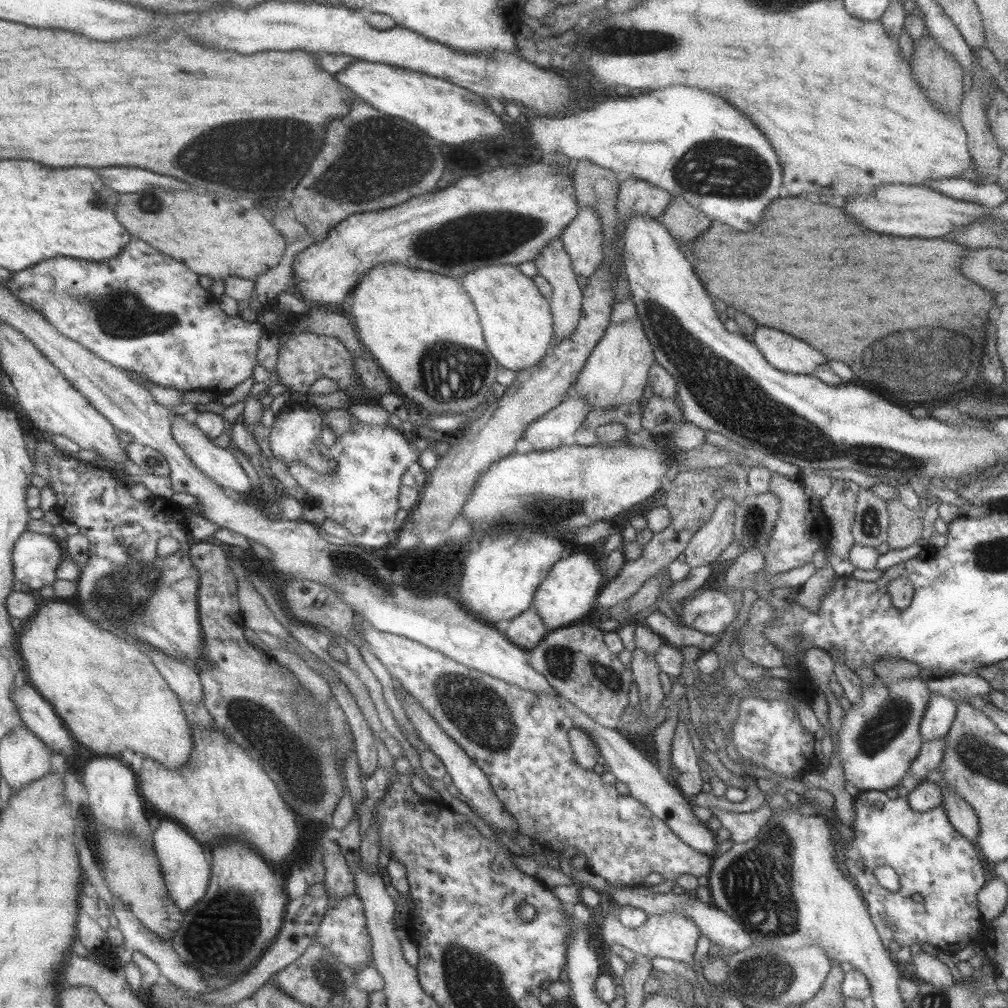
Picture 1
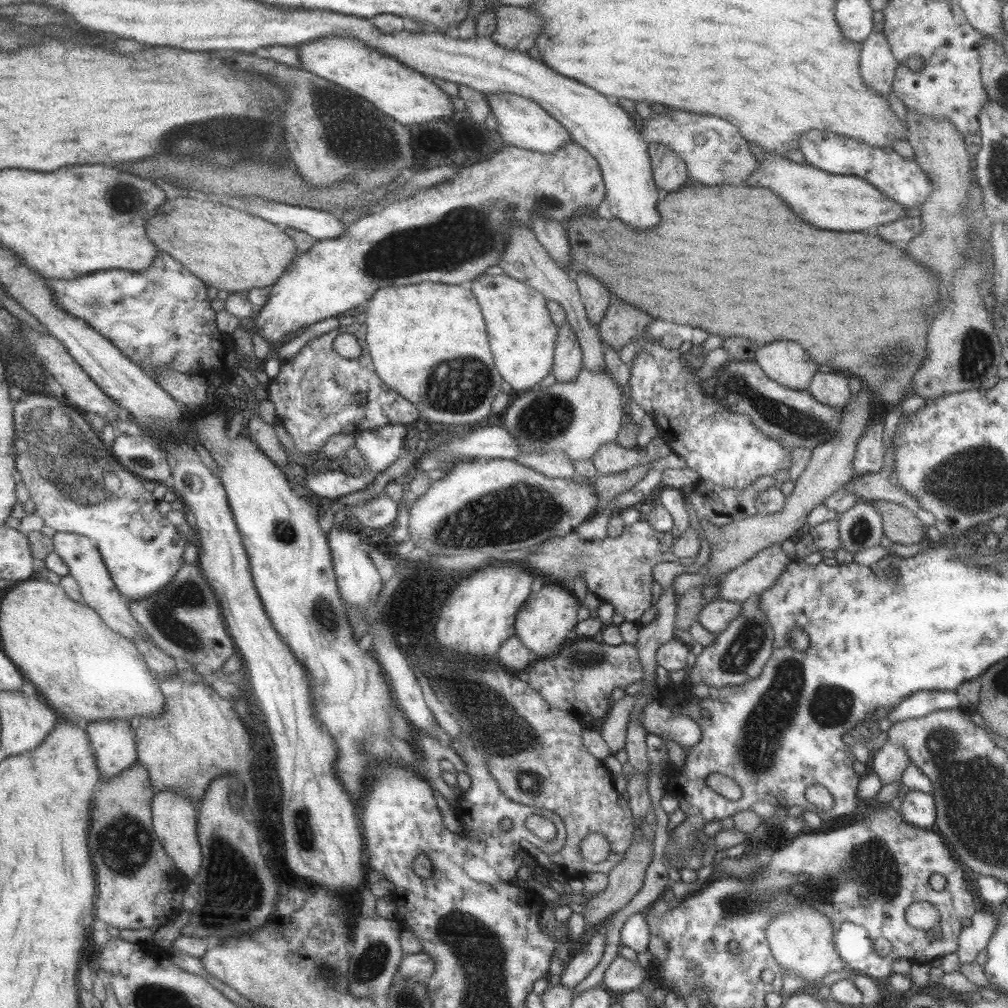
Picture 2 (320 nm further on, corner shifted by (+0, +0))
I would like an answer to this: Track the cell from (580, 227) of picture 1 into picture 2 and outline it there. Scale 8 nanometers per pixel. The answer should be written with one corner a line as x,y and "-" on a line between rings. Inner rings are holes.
587,275
573,276
584,306
586,319
594,326
600,323
607,310
610,294
601,282

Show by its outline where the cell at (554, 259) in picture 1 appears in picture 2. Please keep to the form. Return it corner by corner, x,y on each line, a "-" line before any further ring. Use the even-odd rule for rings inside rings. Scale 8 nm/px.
566,322
557,327
551,374
556,382
572,382
576,380
582,369
582,352
575,333

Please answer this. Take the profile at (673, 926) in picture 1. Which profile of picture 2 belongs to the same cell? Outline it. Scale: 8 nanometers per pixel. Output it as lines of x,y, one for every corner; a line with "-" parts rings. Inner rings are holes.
620,954
611,960
602,976
601,984
605,989
630,991
637,989
645,975
645,970
631,960
623,959

